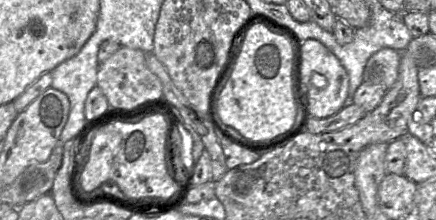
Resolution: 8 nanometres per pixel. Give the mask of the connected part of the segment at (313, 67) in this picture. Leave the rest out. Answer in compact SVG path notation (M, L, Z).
M315 39L303 40L302 80L307 89L309 111L313 118L327 118L338 113L349 99L349 76L340 60L321 42Z

